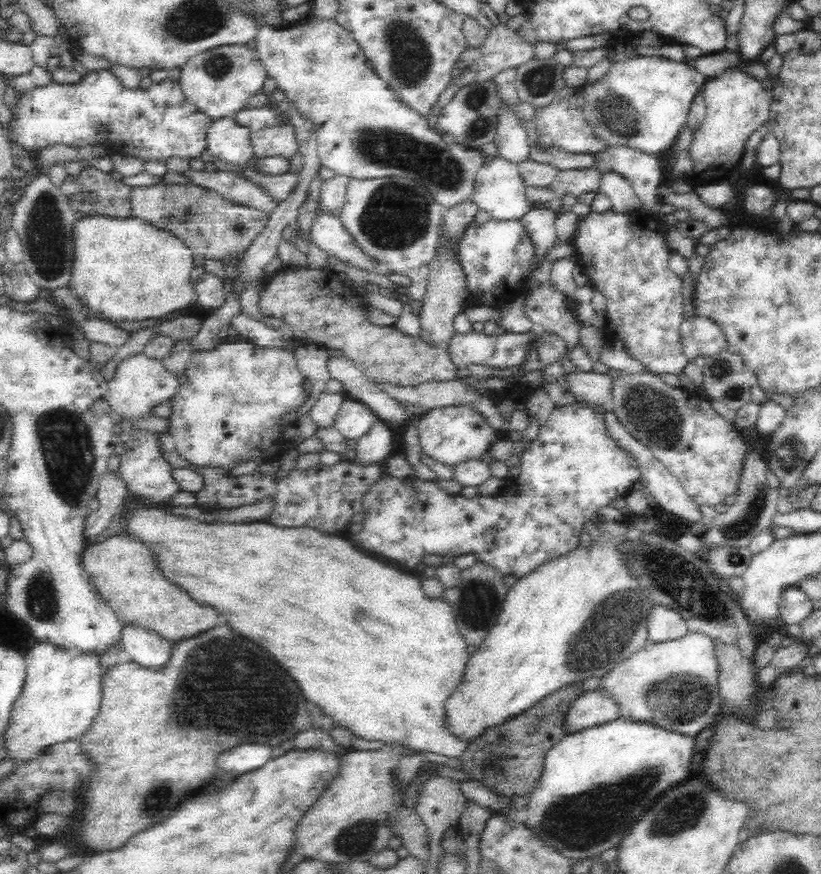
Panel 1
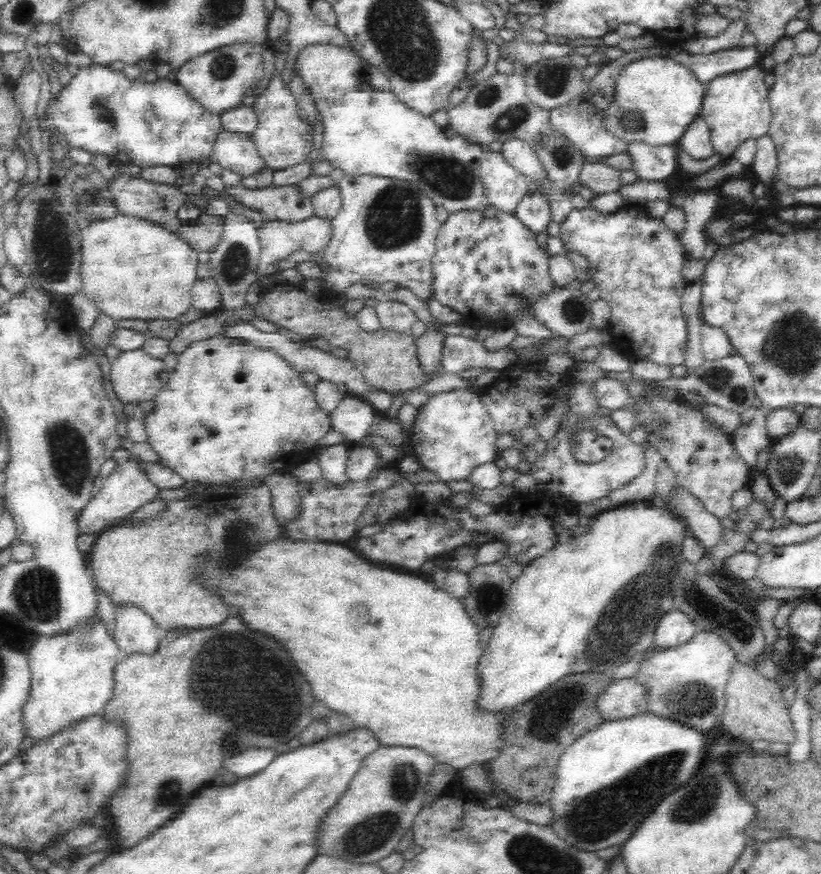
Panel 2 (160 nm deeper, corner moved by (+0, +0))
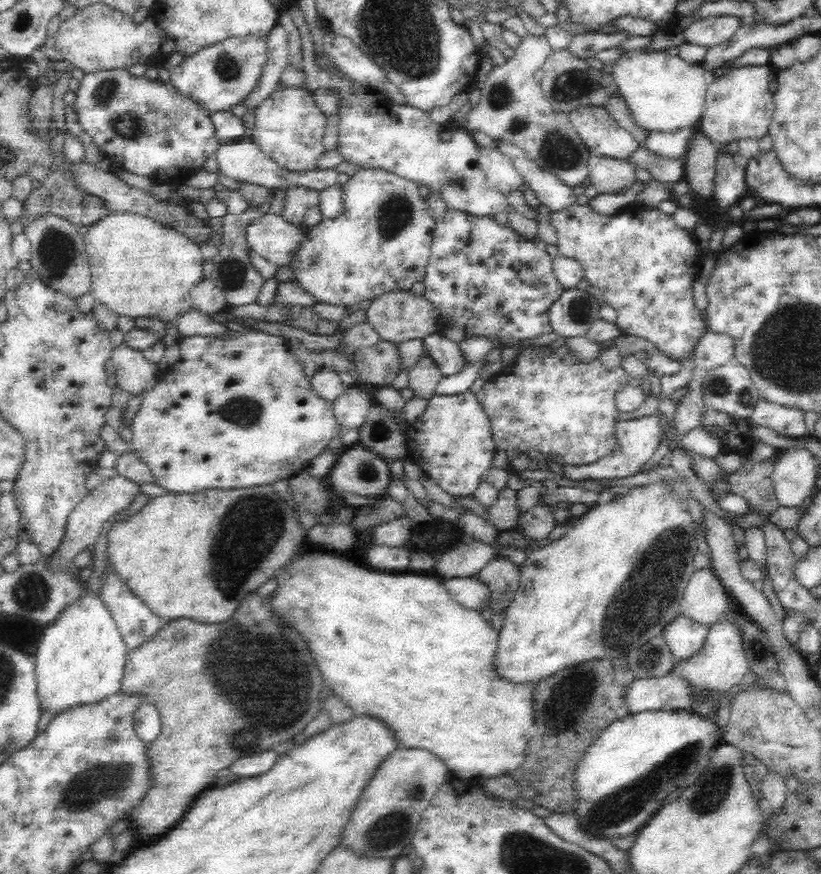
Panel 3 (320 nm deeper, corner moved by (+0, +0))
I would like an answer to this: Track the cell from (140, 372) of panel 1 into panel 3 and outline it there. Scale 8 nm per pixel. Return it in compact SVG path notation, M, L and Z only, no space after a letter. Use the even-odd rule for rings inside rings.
M124 343L113 349L111 359L114 365L114 373L111 377L112 383L117 385L118 388L122 388L124 392L132 394L132 396L143 395L147 390L154 388L165 373L164 370L158 368L158 363L148 362L141 350L134 350Z

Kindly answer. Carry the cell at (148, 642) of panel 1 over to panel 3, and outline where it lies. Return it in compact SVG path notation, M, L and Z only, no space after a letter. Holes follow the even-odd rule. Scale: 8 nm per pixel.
M106 568L105 584L100 600L110 612L112 620L128 650L134 650L158 634L165 623L149 610L142 600L110 575Z

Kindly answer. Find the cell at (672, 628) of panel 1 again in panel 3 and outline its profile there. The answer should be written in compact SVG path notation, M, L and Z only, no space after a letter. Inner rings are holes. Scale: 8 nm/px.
M680 614L670 624L666 624L666 628L662 628L660 635L673 657L688 658L700 650L708 629L708 624Z

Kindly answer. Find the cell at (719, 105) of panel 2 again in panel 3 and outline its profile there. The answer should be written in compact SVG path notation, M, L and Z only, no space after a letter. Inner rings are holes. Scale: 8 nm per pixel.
M746 66L734 68L717 79L709 79L705 107L698 128L718 146L744 139L758 140L768 135L772 118L772 92L770 91L770 68Z

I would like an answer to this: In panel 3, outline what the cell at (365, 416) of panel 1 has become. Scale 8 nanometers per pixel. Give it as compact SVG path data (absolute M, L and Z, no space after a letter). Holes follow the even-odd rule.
M348 386L332 403L333 413L342 431L360 428L368 416L374 394L372 391Z

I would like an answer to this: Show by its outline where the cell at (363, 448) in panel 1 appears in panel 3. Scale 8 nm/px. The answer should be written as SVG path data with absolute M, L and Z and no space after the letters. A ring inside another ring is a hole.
M356 443L349 446L348 450L339 456L325 482L333 493L334 487L340 487L340 489L352 490L358 495L366 495L374 499L375 496L385 493L387 483L391 479L389 463Z

